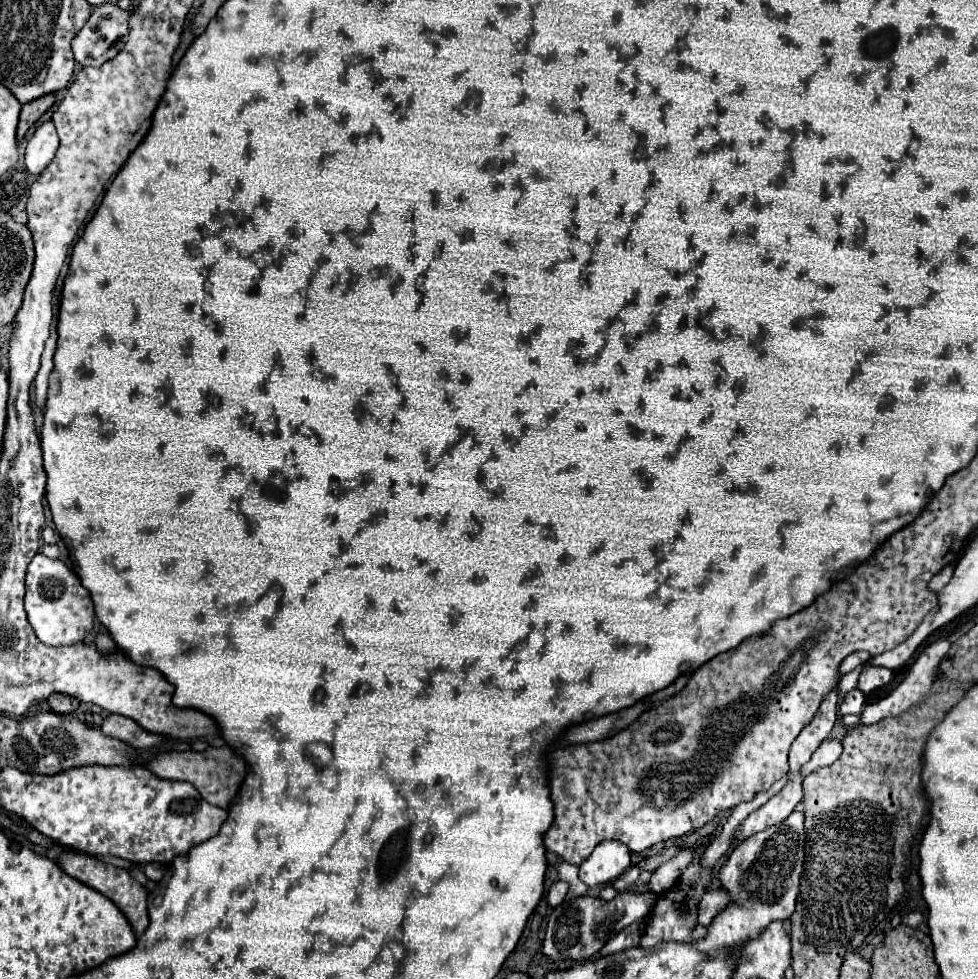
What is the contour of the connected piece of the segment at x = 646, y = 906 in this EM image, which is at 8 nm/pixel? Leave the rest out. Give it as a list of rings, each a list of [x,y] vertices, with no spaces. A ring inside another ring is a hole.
[[[622,893],[616,895],[612,901],[600,901],[592,897],[568,897],[562,905],[558,905],[546,927],[546,937],[542,943],[542,955],[550,959],[552,963],[572,959],[576,963],[588,961],[590,957],[596,957],[600,949],[606,945],[608,939],[612,939],[616,933],[626,929],[628,925],[642,921],[654,907],[658,895],[656,893]]]

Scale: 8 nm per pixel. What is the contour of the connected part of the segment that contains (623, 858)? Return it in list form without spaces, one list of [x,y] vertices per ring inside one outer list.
[[[602,841],[580,865],[580,879],[588,887],[606,885],[630,867],[630,849],[620,841]]]

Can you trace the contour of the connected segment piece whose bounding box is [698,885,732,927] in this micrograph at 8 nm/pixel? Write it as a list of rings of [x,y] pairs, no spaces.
[[[712,887],[700,901],[700,913],[698,913],[698,921],[700,925],[708,927],[710,921],[714,921],[714,917],[724,911],[728,905],[732,903],[732,897],[726,895],[726,889],[722,887]]]

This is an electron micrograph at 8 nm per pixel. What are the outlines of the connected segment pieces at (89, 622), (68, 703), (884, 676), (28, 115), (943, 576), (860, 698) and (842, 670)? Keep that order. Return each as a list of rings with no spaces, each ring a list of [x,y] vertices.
[[[36,553],[34,559],[30,561],[28,569],[26,569],[26,613],[28,613],[28,621],[34,627],[38,639],[50,647],[58,647],[58,645],[72,645],[78,641],[86,641],[88,633],[92,631],[94,625],[94,605],[90,599],[88,589],[82,587],[80,579],[62,563],[62,561],[54,561],[44,557],[42,553]]]
[[[50,695],[50,699],[46,699],[46,703],[50,705],[52,711],[56,713],[72,713],[78,709],[78,699],[68,697],[68,695]]]
[[[868,667],[860,673],[860,681],[858,681],[858,689],[866,695],[878,687],[884,687],[892,677],[890,669],[884,667]]]
[[[46,95],[46,97],[40,97],[36,101],[22,105],[20,123],[18,123],[18,139],[24,137],[24,133],[54,105],[54,101],[56,101],[56,95]]]
[[[942,569],[938,575],[934,575],[934,577],[930,579],[928,589],[930,589],[930,591],[938,591],[938,589],[942,589],[942,587],[950,581],[950,577],[952,577],[952,569]]]
[[[852,689],[852,691],[846,693],[846,697],[842,699],[838,711],[840,711],[840,715],[848,715],[848,713],[860,715],[860,713],[862,713],[862,705],[864,705],[864,695],[862,695],[858,689]]]
[[[850,653],[844,661],[842,661],[842,665],[838,667],[838,673],[840,673],[840,677],[842,675],[846,675],[848,671],[852,671],[854,667],[858,667],[858,665],[862,665],[862,661],[866,661],[868,657],[858,657],[858,653]]]

